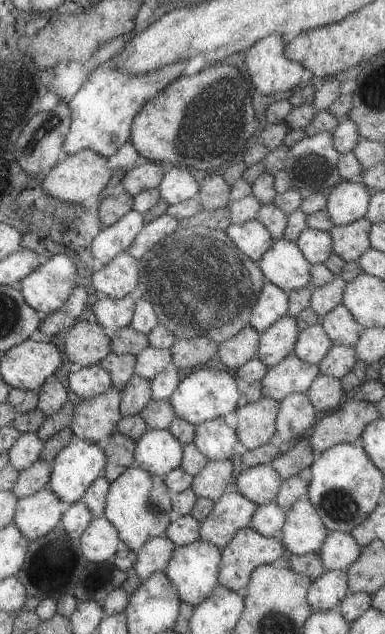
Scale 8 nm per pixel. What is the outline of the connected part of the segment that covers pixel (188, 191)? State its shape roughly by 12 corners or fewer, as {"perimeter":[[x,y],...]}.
{"perimeter":[[166,169],[155,189],[173,205],[196,195],[200,174]]}

